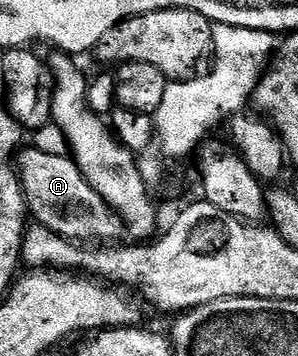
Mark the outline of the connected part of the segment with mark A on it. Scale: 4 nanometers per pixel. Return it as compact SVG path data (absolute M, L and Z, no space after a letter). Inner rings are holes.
M31 145L18 152L17 170L19 178L23 181L23 193L27 196L27 210L30 218L38 226L49 229L53 233L57 233L61 237L65 237L80 245L91 245L94 243L103 245L108 241L122 240L119 238L125 235L123 218L112 207L108 207L107 202L93 189L93 185L89 185L89 181L83 176L74 159L67 155L52 157L50 153L41 153L41 149Z

